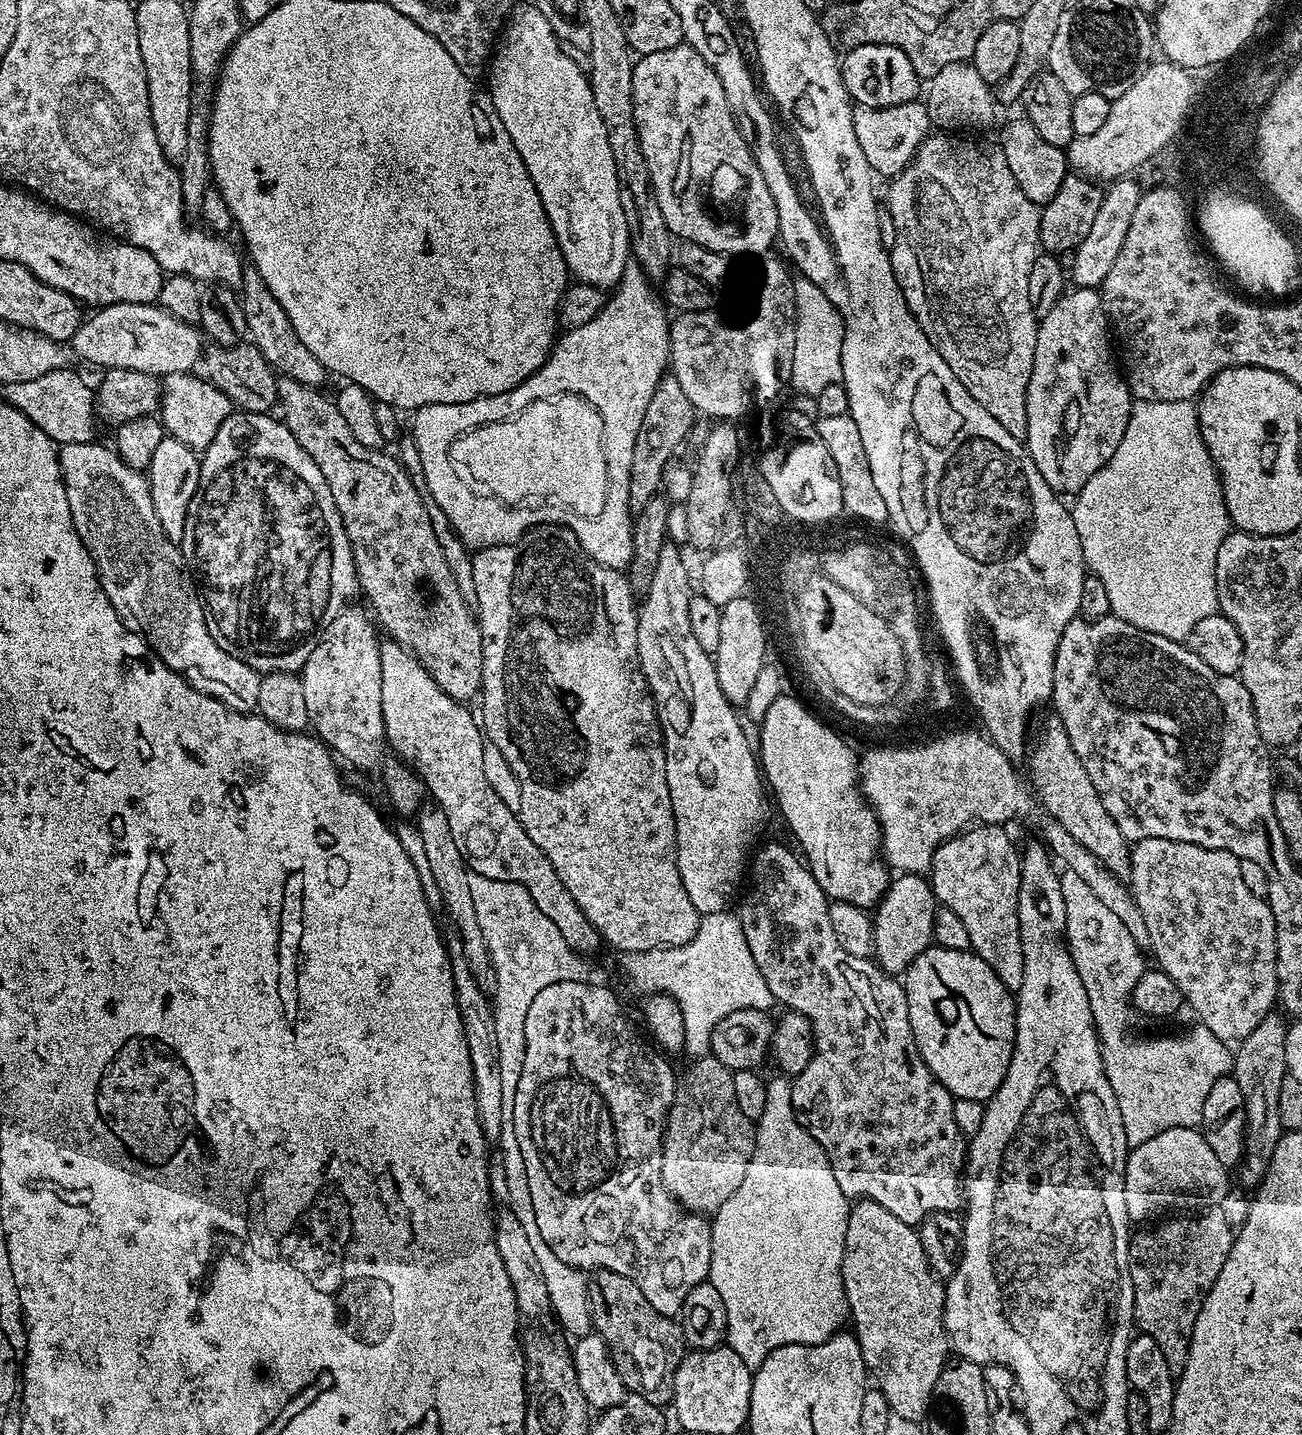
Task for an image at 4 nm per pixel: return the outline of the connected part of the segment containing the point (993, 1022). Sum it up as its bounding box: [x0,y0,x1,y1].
[902,946,1016,1100]

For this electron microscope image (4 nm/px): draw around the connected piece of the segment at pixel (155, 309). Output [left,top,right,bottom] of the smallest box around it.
[70,304,202,377]

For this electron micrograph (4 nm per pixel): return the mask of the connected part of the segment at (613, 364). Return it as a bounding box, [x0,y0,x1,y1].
[410,258,670,550]

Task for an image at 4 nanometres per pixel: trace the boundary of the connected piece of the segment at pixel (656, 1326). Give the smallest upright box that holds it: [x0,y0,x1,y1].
[588,1268,686,1409]

